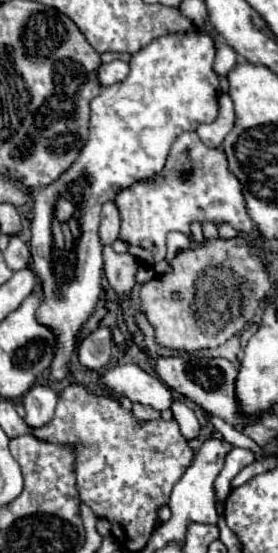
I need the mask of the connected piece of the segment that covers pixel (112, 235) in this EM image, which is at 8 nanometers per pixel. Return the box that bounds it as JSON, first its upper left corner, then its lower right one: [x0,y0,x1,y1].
[100,200,120,244]

